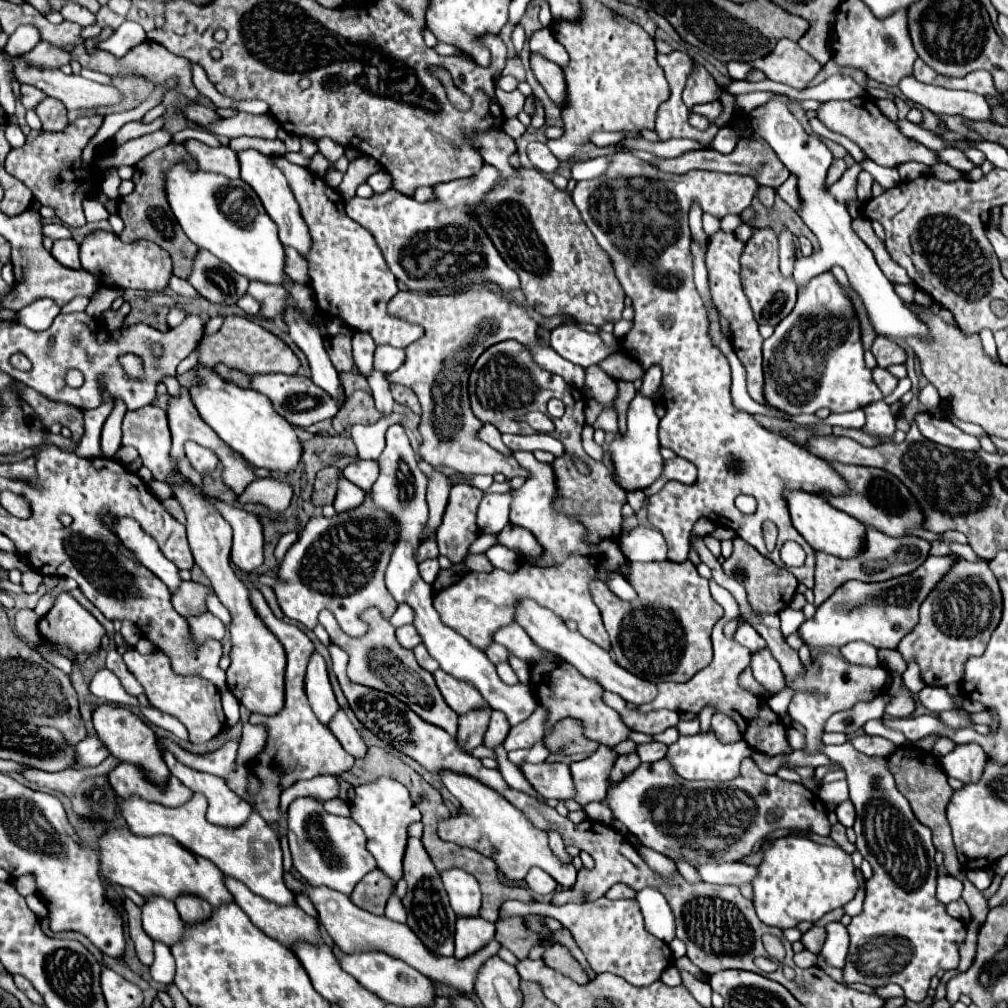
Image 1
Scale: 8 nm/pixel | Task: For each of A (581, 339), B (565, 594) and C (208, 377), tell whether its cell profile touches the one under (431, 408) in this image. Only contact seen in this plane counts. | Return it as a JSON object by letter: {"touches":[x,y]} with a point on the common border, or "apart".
{"A":{"touches":[565,358]},"B":{"touches":[521,465]},"C":"apart"}

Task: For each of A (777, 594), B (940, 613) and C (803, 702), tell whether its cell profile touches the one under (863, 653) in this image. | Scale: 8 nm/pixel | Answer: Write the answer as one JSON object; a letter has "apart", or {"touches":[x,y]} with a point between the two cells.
{"A":"apart","B":"apart","C":{"touches":[856,663]}}

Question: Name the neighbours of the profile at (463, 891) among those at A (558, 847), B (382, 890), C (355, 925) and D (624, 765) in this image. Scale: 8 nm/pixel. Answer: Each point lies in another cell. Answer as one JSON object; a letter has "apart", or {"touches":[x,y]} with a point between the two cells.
{"A":"apart","B":"apart","C":"apart","D":"apart"}

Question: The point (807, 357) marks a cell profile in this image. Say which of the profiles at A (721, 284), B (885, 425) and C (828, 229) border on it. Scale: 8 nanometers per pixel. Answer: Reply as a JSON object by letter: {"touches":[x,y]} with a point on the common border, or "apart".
{"A":{"touches":[763,384]},"B":{"touches":[872,403]},"C":{"touches":[813,278]}}

